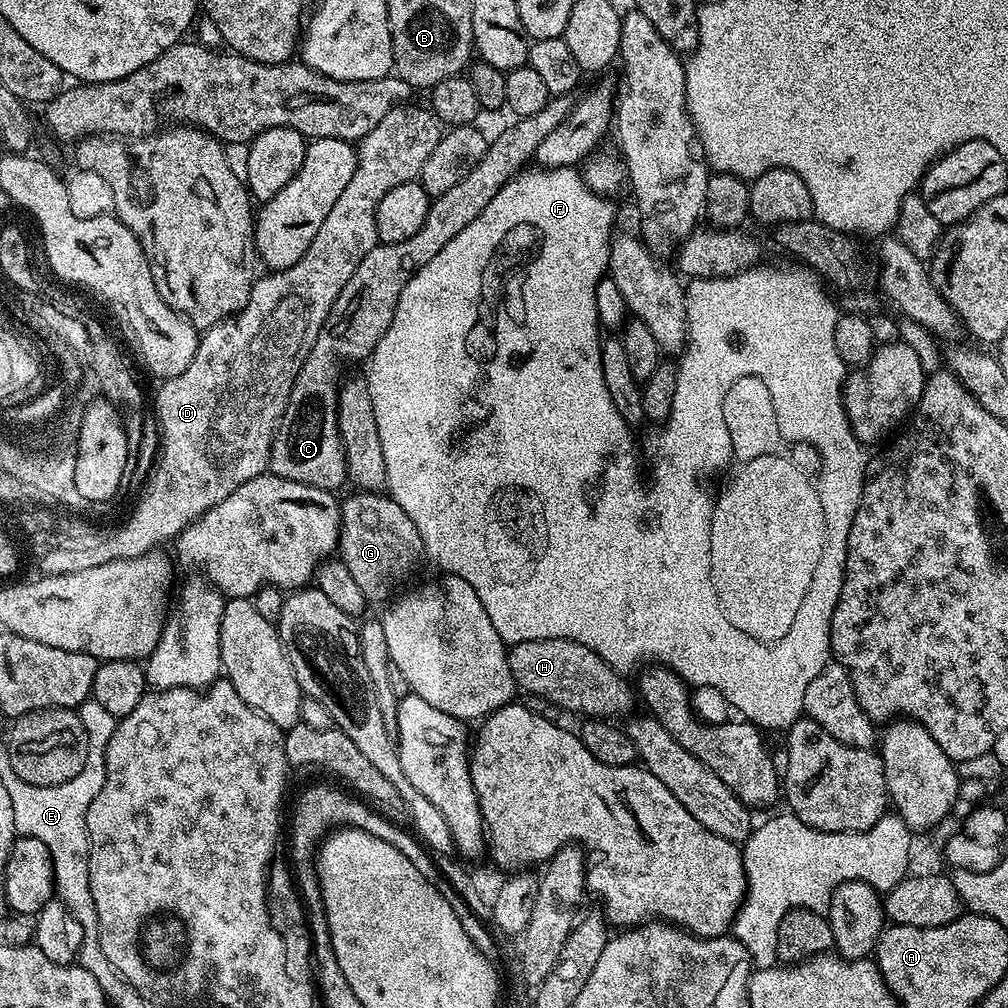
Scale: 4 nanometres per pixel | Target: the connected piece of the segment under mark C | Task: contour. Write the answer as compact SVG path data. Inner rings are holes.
M571 95L553 96L537 116L526 116L517 119L516 124L504 128L488 141L488 149L482 158L450 190L435 197L429 203L426 222L414 238L406 238L406 242L377 243L358 262L356 272L348 279L346 286L338 294L328 311L328 317L319 325L320 337L311 341L306 355L299 361L298 371L294 376L292 393L288 395L288 405L280 425L272 439L272 448L268 451L268 467L271 475L281 476L299 484L309 484L315 488L345 487L348 479L344 443L340 437L338 424L338 406L340 405L340 364L347 360L367 361L376 343L392 321L392 312L400 297L404 284L421 264L430 262L454 234L458 234L478 218L478 214L498 194L503 184L507 184L513 176L525 167L524 164L533 159L546 134L561 127L571 117L574 100Z

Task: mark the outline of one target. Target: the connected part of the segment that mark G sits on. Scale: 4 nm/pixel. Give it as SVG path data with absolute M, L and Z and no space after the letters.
M379 492L351 493L340 504L339 559L350 570L354 582L369 601L384 600L395 584L400 584L412 572L412 560L424 556L424 543L406 510L392 500L391 495Z

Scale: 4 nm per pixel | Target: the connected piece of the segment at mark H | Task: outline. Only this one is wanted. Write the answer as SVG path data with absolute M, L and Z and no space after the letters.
M523 640L508 648L508 665L516 679L517 689L525 688L530 695L541 696L568 712L585 712L583 715L588 718L627 717L632 712L633 685L631 688L624 681L627 679L601 656L594 654L594 650L573 640Z

